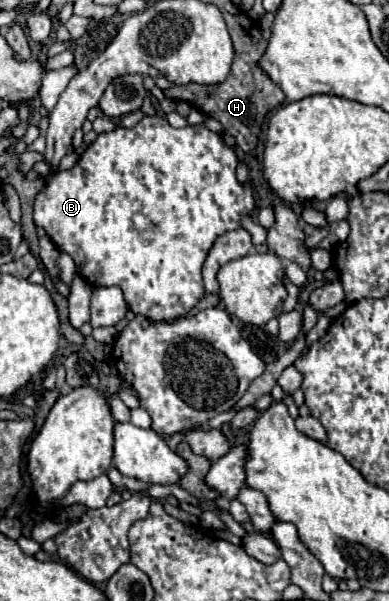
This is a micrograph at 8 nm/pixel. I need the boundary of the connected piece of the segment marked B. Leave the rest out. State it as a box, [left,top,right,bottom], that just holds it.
[34,117,254,321]

